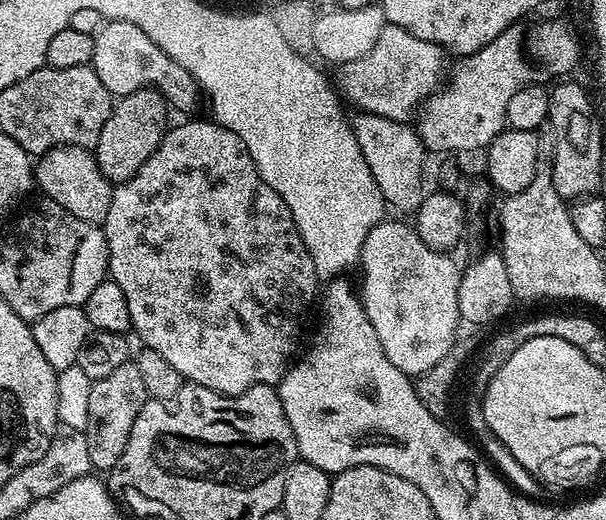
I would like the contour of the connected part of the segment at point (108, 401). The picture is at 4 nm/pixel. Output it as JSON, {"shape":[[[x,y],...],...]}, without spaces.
{"shape":[[[130,359],[117,367],[106,379],[92,382],[90,387],[89,419],[83,431],[86,437],[87,450],[90,451],[92,469],[111,471],[122,456],[122,450],[130,439],[130,430],[134,428],[134,419],[138,419],[138,411],[149,400],[142,375],[138,371],[135,360]]]}

